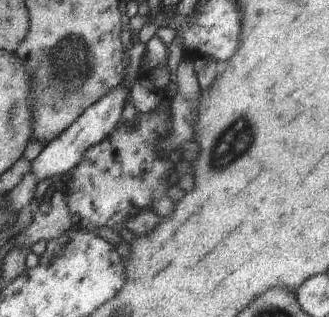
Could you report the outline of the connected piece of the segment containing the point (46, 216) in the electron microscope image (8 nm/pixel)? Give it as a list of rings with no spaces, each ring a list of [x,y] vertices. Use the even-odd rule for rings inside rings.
[[[57,191],[53,194],[52,208],[47,213],[34,209],[32,223],[22,229],[19,236],[18,241],[22,246],[30,249],[41,240],[46,243],[58,240],[69,229],[74,228],[66,197],[65,192]]]

